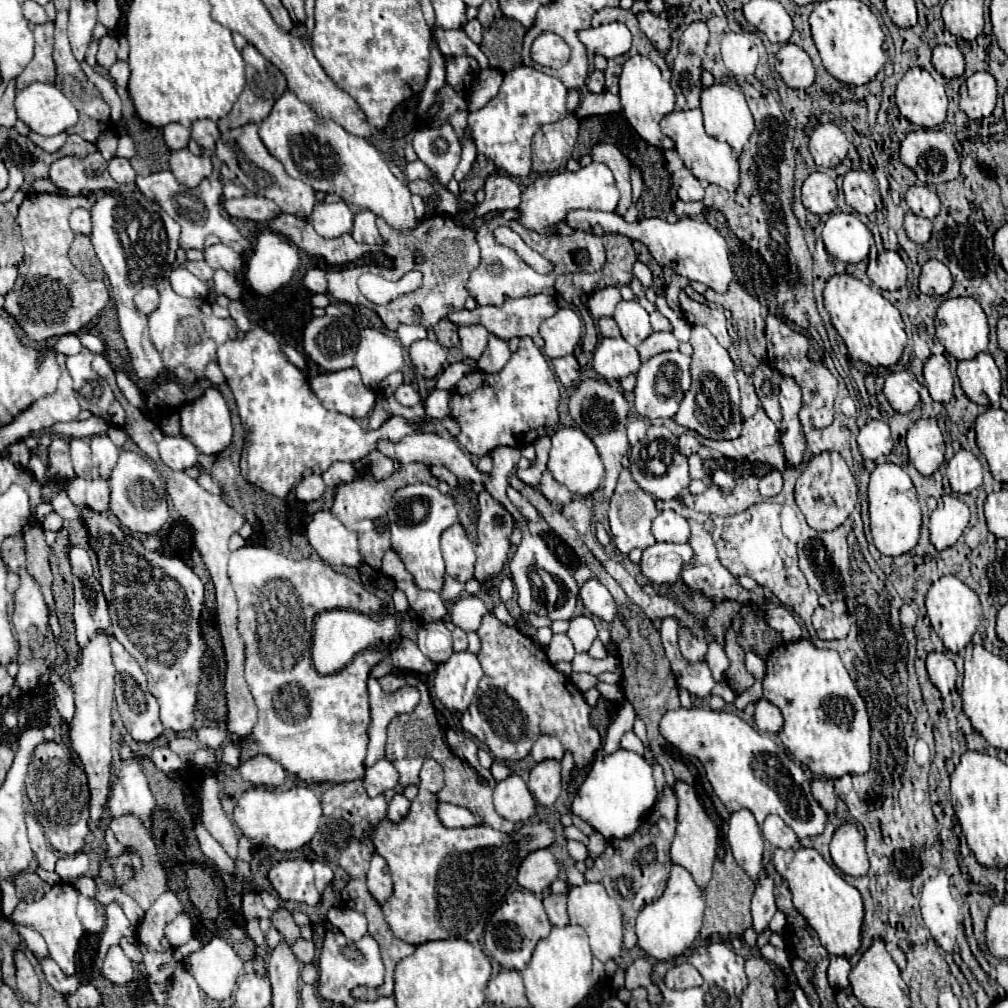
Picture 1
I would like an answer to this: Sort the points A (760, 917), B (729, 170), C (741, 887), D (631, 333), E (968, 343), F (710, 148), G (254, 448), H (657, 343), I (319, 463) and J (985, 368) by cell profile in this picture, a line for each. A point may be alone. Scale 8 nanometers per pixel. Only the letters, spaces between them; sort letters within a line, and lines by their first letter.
A
B F
C
D
E
G I
H
J

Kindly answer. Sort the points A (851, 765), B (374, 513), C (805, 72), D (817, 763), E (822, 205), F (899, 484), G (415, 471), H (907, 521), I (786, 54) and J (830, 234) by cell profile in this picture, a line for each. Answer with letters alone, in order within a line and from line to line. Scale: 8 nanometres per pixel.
A D
B G
C I
E
F H
J

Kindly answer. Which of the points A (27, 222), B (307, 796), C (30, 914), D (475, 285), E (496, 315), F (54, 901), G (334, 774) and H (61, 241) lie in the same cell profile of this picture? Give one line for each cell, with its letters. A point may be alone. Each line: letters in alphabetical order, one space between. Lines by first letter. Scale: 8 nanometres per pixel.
A H
B
C F
D
E
G

